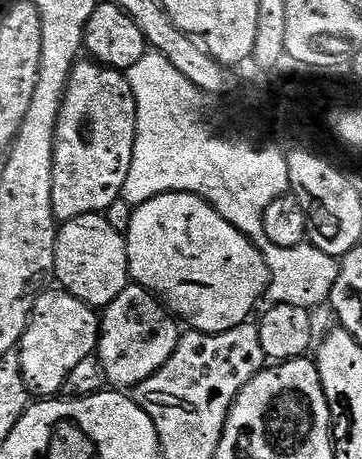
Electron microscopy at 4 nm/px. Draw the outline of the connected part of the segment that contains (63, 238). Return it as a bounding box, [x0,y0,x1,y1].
[55,214,129,309]

